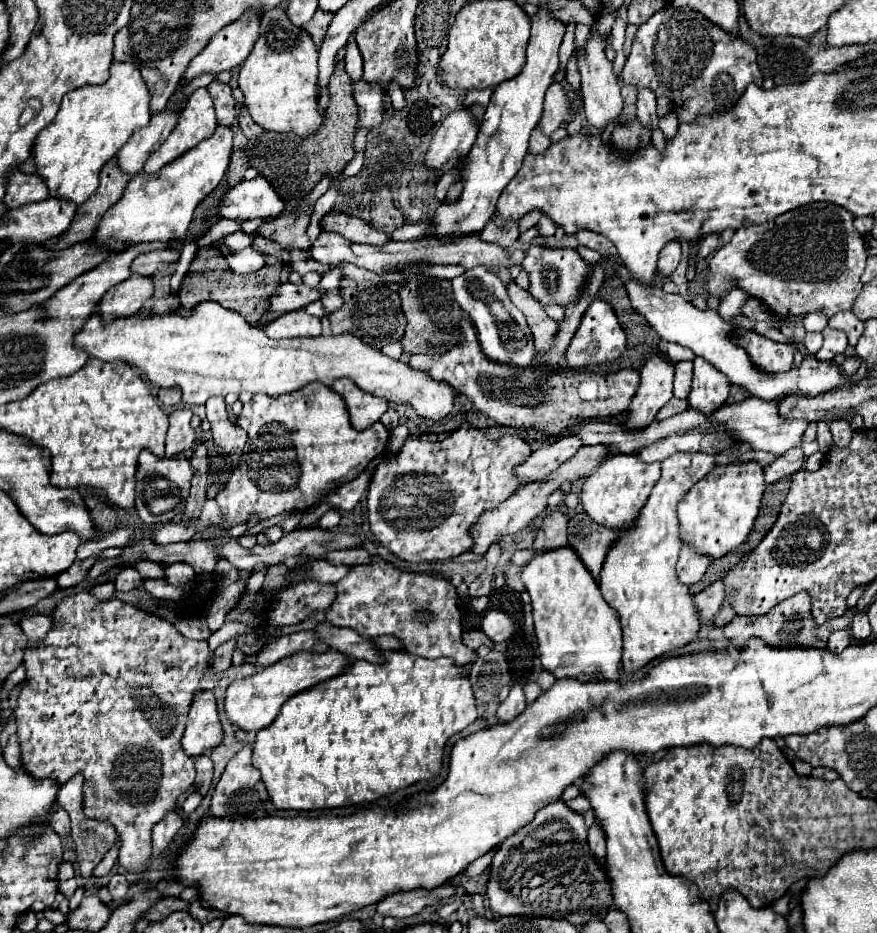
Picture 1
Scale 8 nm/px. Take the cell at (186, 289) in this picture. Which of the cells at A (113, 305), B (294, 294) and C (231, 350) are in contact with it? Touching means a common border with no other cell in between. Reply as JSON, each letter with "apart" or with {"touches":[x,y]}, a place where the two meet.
{"A":"apart","B":{"touches":[270,297]},"C":{"touches":[220,304]}}

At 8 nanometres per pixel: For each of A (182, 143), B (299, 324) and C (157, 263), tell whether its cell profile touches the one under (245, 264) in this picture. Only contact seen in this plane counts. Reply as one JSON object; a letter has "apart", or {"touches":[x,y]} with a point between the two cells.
{"A":"apart","B":"apart","C":"apart"}

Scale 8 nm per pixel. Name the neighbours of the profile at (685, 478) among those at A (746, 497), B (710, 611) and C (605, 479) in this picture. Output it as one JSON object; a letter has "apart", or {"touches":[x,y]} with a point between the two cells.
{"A":{"touches":[683,498]},"B":{"touches":[696,609]},"C":{"touches":[646,499]}}

